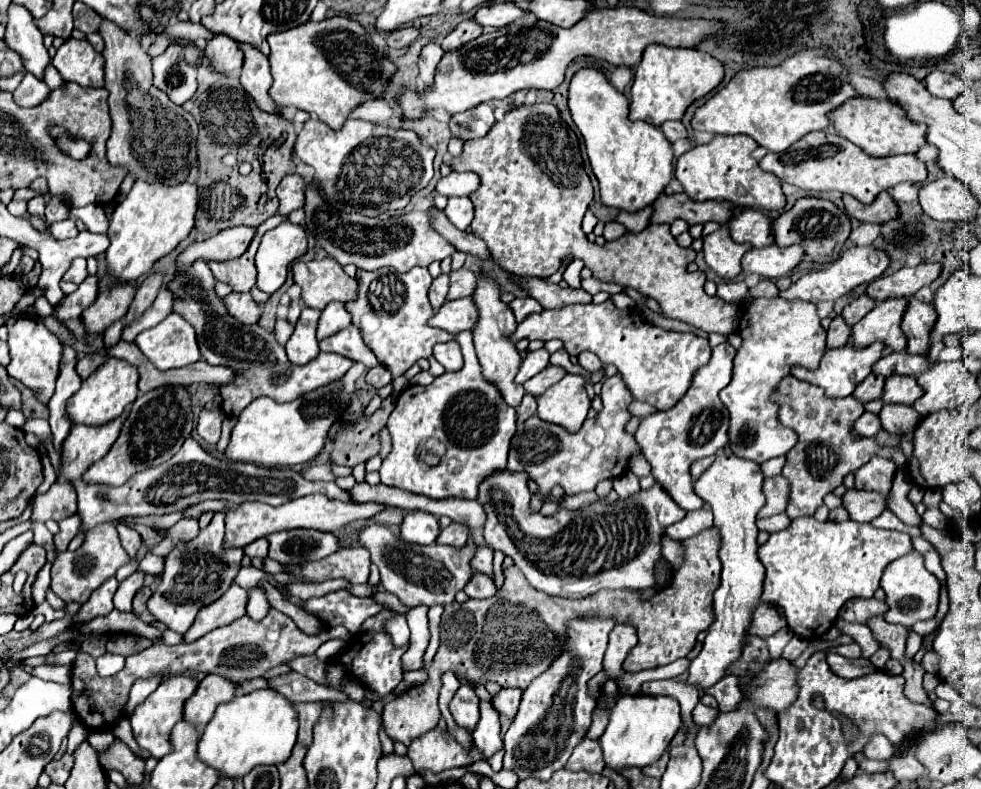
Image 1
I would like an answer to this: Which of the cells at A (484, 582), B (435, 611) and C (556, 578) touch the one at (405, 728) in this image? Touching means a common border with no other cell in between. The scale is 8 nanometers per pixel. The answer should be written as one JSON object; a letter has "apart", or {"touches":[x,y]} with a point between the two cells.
{"A":{"touches":[483,598]},"B":{"touches":[439,637]},"C":{"touches":[566,597]}}

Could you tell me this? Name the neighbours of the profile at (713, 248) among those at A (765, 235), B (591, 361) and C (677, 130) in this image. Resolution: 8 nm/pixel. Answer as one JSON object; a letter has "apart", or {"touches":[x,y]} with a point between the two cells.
{"A":{"touches":[736,241]},"B":"apart","C":"apart"}

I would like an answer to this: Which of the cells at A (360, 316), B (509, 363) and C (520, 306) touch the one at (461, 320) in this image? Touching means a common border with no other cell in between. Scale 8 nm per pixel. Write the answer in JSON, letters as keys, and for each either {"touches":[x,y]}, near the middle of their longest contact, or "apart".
{"A":{"touches":[438,327]},"B":{"touches":[477,312]},"C":"apart"}

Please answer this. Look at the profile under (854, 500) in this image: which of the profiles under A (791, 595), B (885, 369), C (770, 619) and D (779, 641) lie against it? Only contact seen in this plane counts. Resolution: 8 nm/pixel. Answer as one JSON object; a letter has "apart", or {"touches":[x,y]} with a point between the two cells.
{"A":{"touches":[858,521]},"B":"apart","C":"apart","D":"apart"}

